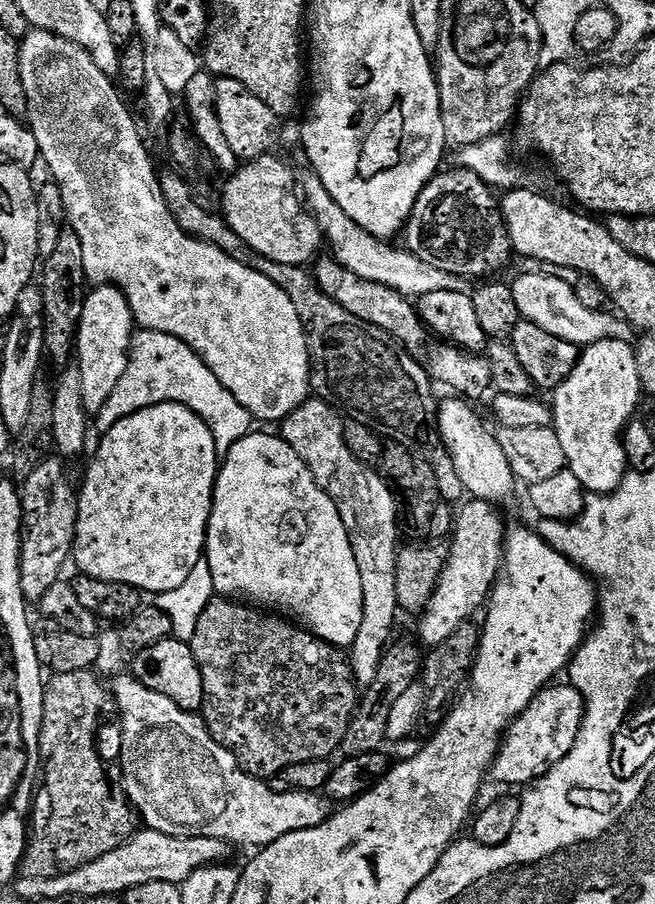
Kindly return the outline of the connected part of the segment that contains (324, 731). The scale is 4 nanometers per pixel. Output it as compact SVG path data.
M214 598L202 610L202 618L198 618L198 630L194 630L194 638L190 641L192 653L202 670L202 682L204 683L204 706L202 715L212 736L224 748L228 748L236 755L236 760L245 772L257 778L271 778L278 775L286 766L298 766L298 762L310 762L311 760L328 760L335 752L341 751L346 730L352 724L352 718L356 715L358 707L358 685L356 676L352 673L350 656L343 648L334 644L328 644L320 640L312 632L303 626L297 626L287 619L276 614L269 614L256 606L249 606L244 602L237 602L232 598Z

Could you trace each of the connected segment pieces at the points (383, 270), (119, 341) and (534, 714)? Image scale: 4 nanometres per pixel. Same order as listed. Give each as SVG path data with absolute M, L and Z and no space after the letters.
M311 170L305 172L305 176L302 176L302 196L306 207L309 213L315 216L323 239L327 245L329 242L332 246L331 251L336 261L346 266L346 270L354 270L354 274L358 274L366 282L382 282L382 286L390 286L409 298L419 298L431 294L434 290L465 291L465 277L438 270L438 266L426 262L415 252L403 247L391 248L391 243L379 240L378 237L362 230L362 226L358 226L354 218L350 218L350 214L346 214L346 210L342 210L342 206L338 206L338 202L330 198L326 186L322 186L316 173Z
M112 284L93 287L87 293L78 326L74 360L82 374L82 402L90 414L99 414L110 402L118 378L126 374L128 354L132 350L134 321L130 302L124 291Z
M553 683L536 695L534 702L520 716L517 716L500 741L500 750L490 769L491 779L500 784L531 785L533 780L548 775L570 750L574 750L574 742L578 742L578 734L584 721L584 699L571 683Z

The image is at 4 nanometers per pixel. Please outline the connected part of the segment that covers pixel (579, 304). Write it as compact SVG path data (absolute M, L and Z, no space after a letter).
M536 271L540 272L528 272L525 276L518 277L516 281L512 280L510 284L523 319L530 321L534 326L542 326L546 334L554 334L566 342L581 346L597 344L603 340L633 339L634 329L627 320L608 310L603 312L590 310L590 306L586 306L582 298L578 298L575 287L563 280L565 279L563 275L547 276L544 273L547 271Z

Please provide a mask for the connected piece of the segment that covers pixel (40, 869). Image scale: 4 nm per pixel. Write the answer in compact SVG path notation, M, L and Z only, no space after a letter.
M95 671L86 672L57 672L47 681L46 691L44 694L44 730L40 734L40 746L42 749L42 783L34 797L34 815L30 820L30 831L28 834L28 846L24 850L24 862L22 865L23 875L30 878L54 878L58 874L66 874L78 866L86 866L86 862L94 862L94 858L102 858L102 854L110 854L110 850L118 850L132 837L128 833L128 816L134 811L133 805L129 804L127 799L119 798L112 793L112 784L108 781L108 772L104 769L104 760L100 757L100 752L96 749L96 727L100 724L100 712L110 708L110 692L102 681L96 677Z

